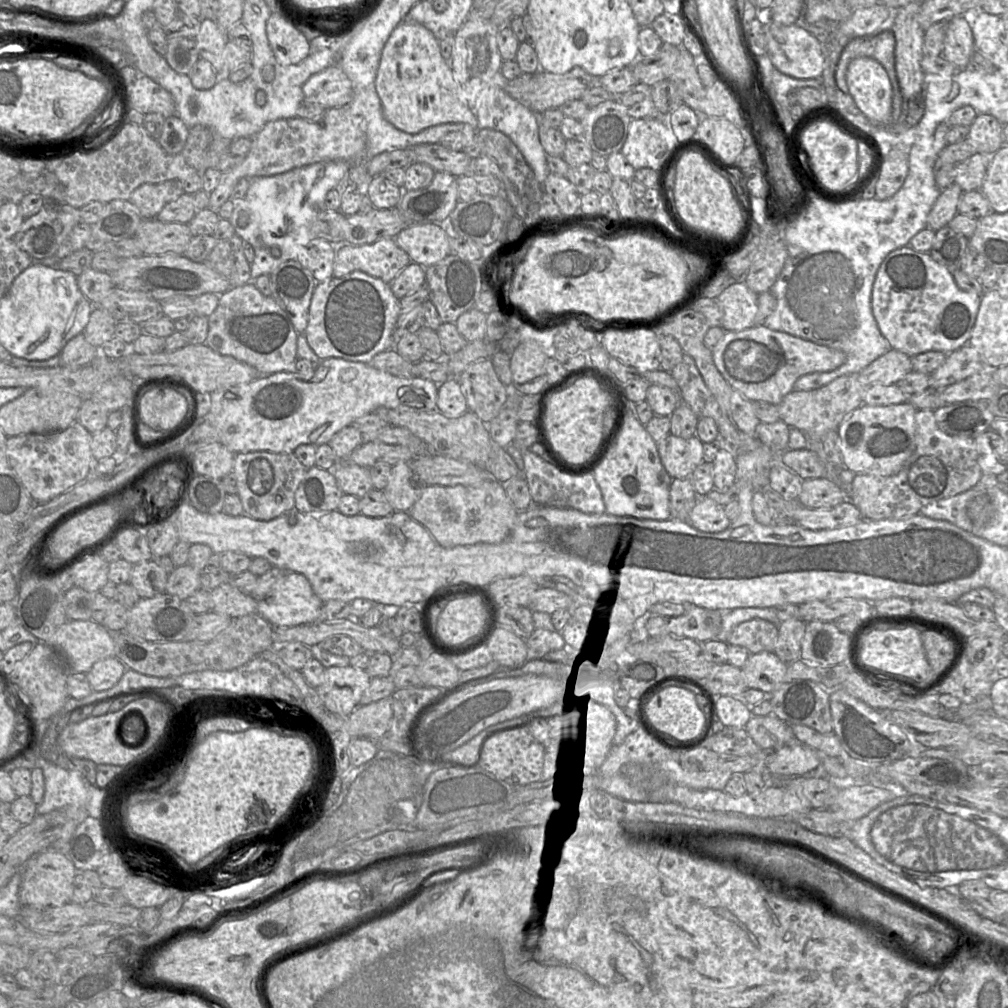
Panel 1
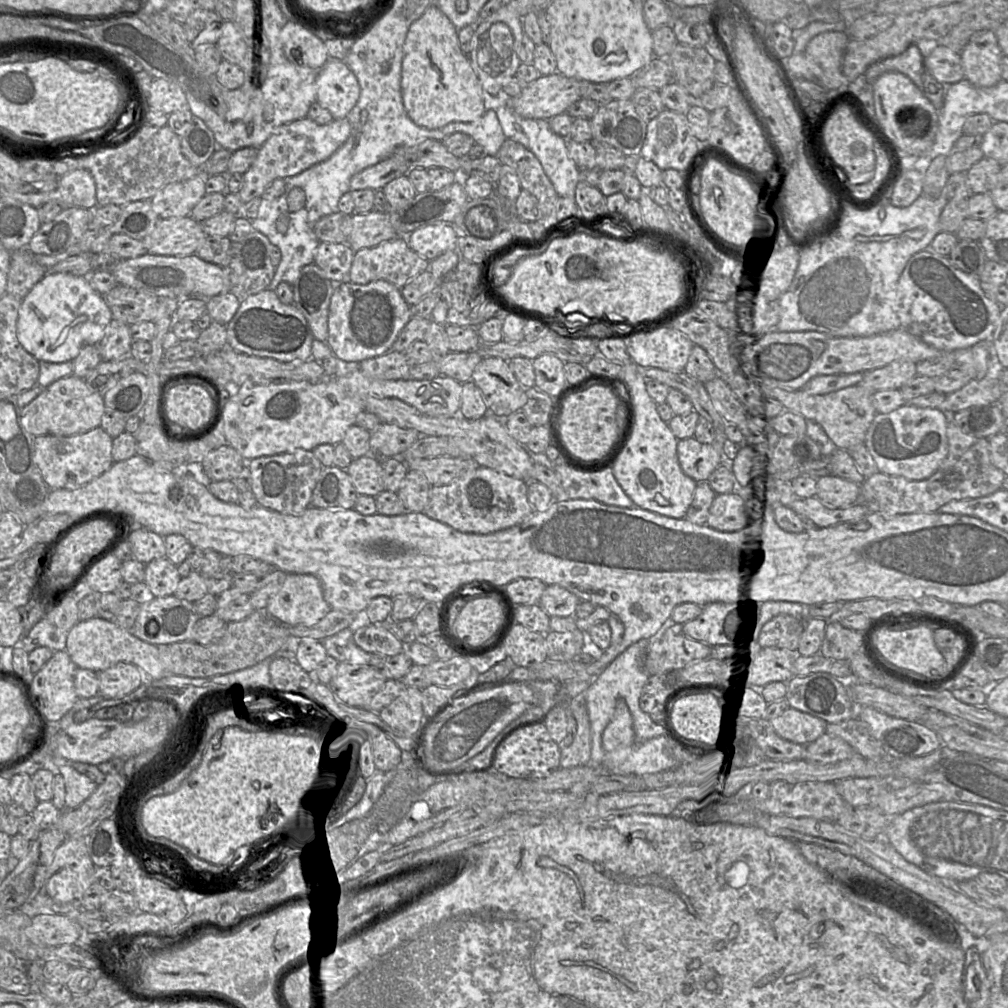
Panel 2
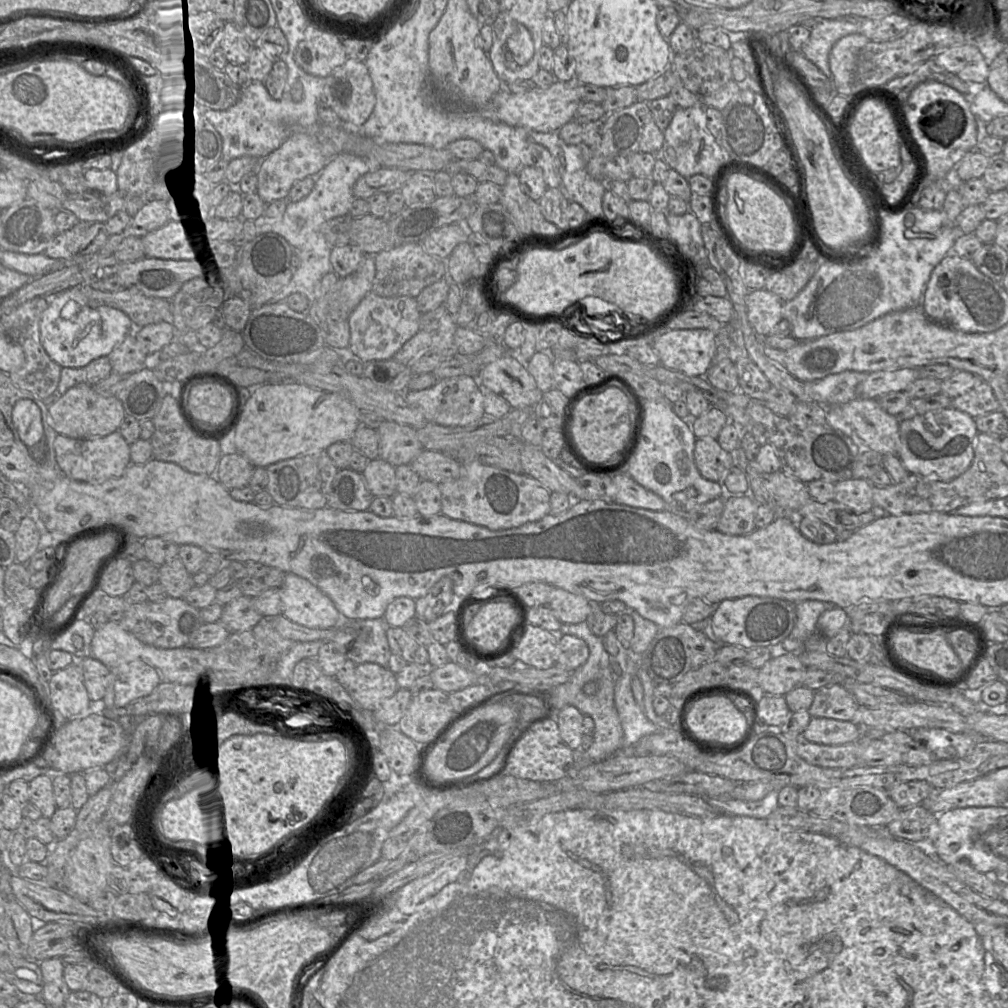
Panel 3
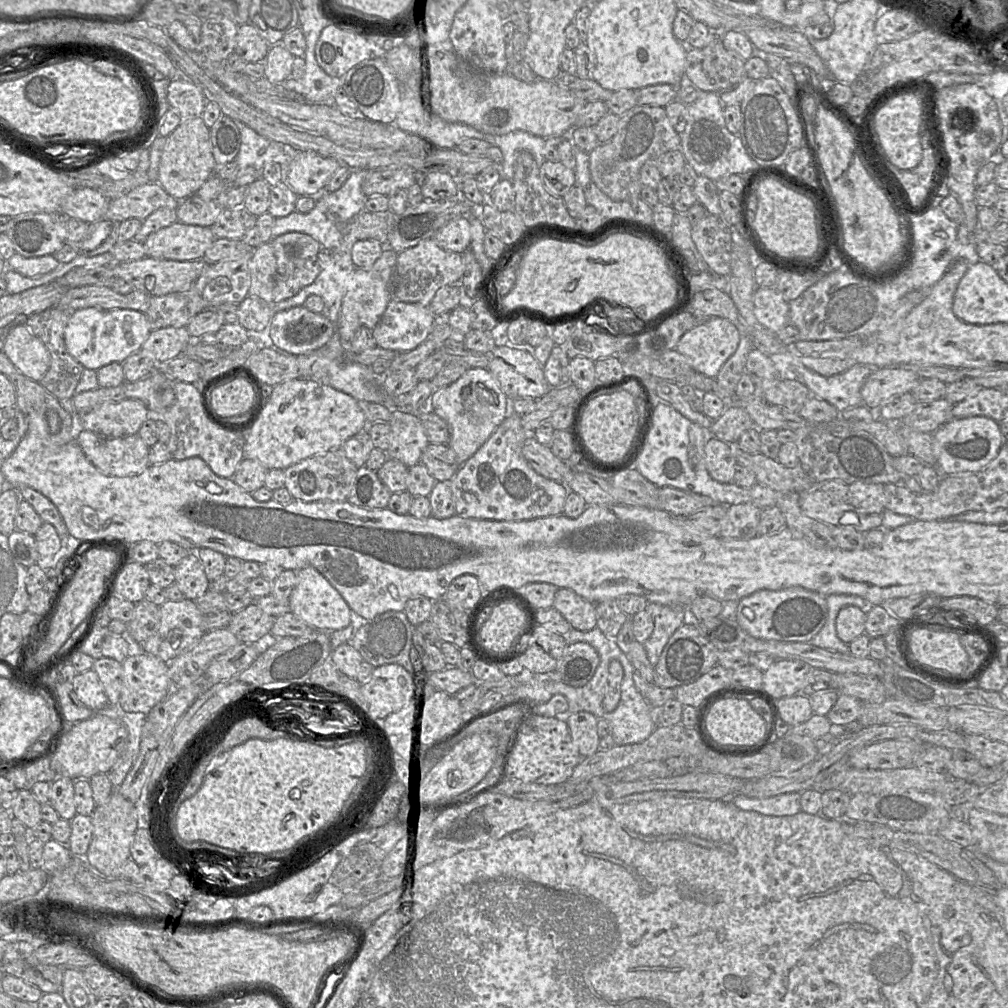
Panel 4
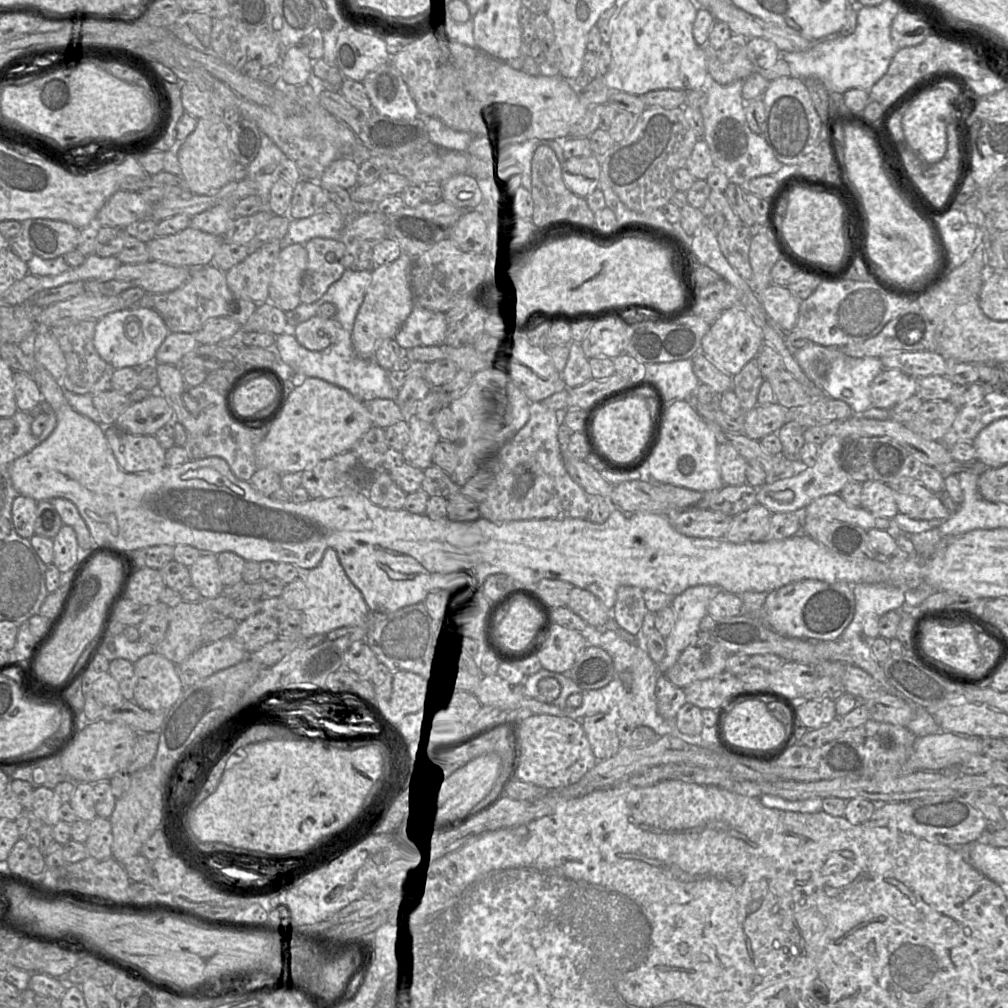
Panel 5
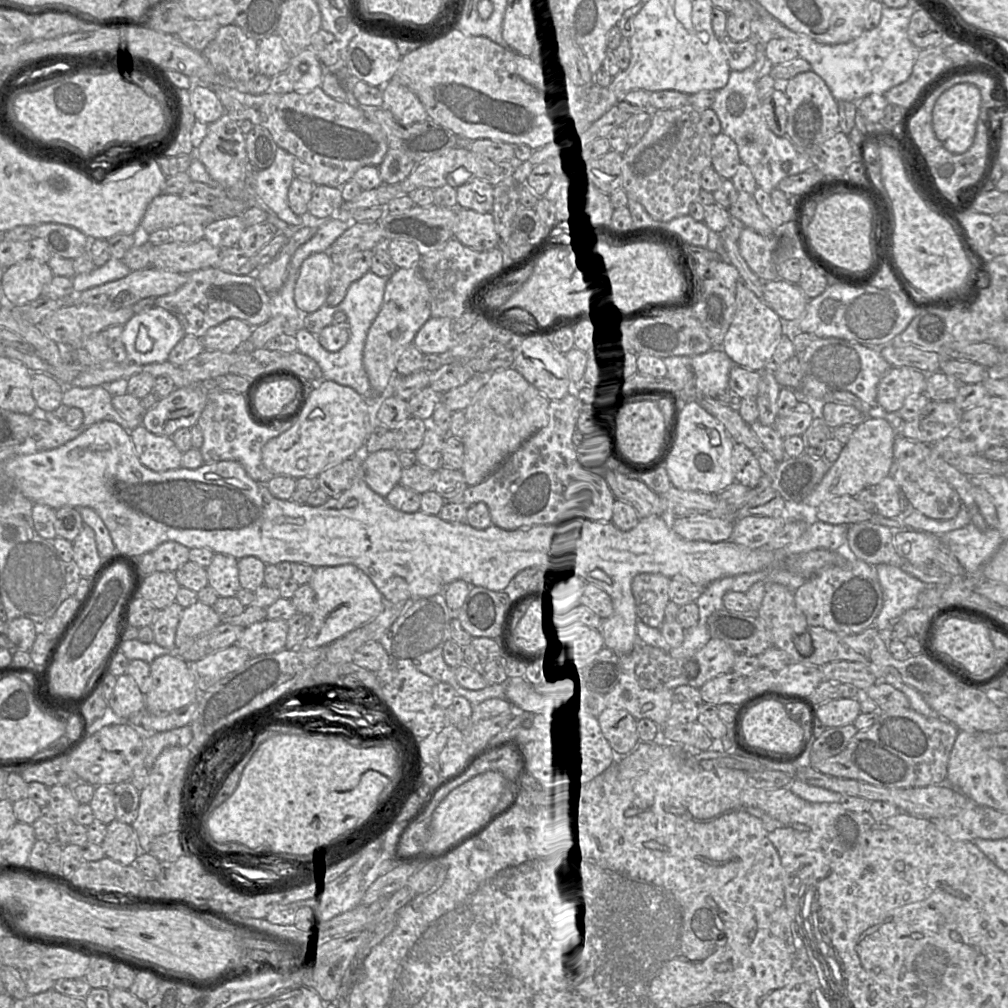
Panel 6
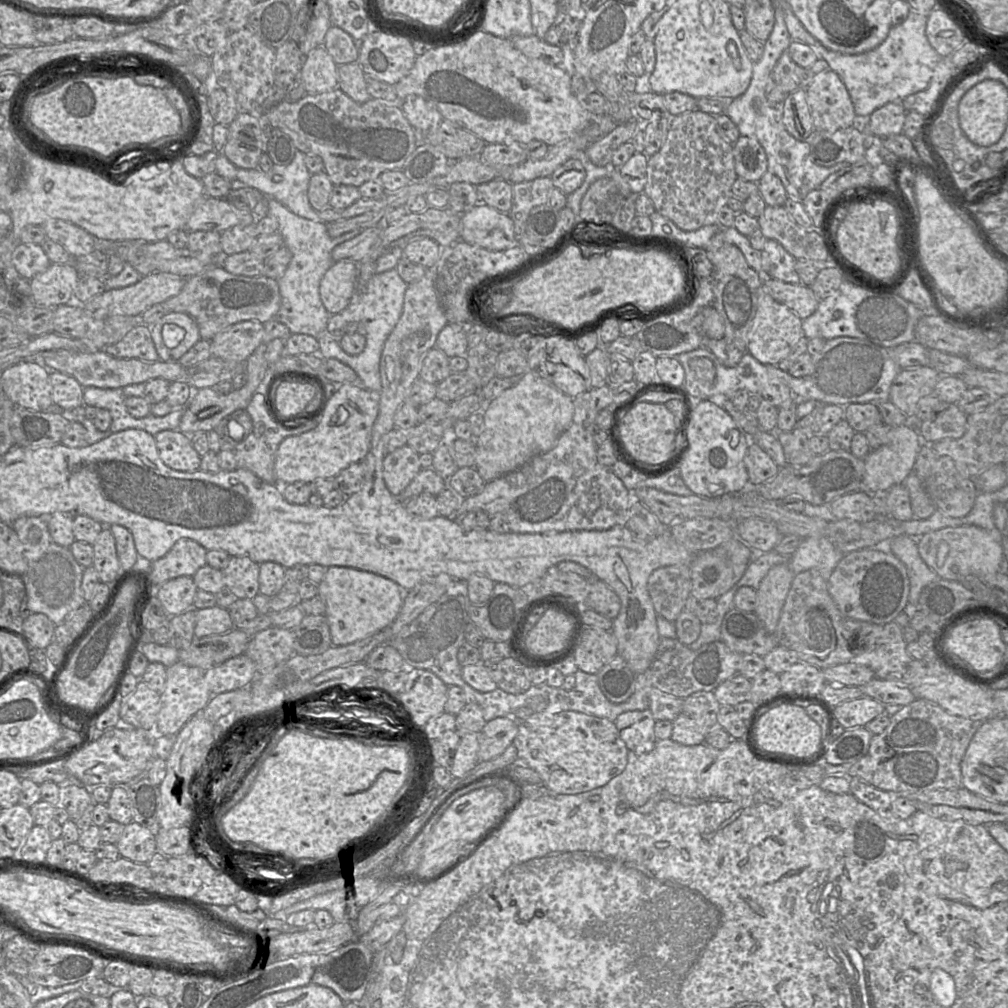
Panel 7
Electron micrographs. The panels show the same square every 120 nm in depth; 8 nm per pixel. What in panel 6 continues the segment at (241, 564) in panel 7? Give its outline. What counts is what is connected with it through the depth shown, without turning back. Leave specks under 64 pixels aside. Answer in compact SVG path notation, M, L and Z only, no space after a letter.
M214 554L206 570L208 585L217 592L219 597L236 596L241 589L237 558L226 554Z

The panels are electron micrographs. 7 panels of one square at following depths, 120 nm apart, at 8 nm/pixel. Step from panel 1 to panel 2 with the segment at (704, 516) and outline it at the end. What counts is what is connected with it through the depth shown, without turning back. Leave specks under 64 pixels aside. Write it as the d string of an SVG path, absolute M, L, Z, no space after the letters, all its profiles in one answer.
M735 493L716 495L706 525L720 532L743 528L743 500Z

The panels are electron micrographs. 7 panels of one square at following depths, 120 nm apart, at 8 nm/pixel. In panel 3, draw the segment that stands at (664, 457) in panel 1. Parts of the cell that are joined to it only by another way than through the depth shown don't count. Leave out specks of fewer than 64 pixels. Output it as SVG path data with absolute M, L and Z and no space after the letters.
M697 439L694 461L700 474L707 480L722 483L732 467L731 453L725 451L714 439Z

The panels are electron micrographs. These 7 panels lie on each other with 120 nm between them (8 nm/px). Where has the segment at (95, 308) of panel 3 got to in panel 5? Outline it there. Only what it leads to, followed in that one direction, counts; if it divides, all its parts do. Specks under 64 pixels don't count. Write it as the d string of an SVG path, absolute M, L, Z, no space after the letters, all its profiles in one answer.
M130 307L109 313L96 322L94 346L112 369L136 367L155 361L155 355L170 333L161 315L152 307Z

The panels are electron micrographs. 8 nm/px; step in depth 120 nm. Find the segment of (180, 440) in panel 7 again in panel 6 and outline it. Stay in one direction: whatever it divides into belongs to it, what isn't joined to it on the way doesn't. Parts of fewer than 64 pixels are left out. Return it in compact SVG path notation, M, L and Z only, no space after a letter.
M140 425L130 431L140 462L155 472L181 468L183 453L171 437L156 435Z

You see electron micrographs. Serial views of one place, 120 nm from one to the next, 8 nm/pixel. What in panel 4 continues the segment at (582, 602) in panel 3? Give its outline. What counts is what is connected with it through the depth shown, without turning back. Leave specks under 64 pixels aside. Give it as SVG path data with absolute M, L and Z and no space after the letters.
M558 589L553 608L559 611L573 629L589 631L597 626L595 604L570 589Z

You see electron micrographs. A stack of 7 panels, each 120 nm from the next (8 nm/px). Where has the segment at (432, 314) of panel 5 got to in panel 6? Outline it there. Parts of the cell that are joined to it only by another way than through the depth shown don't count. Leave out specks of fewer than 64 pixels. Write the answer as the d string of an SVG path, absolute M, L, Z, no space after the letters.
M430 317L415 335L412 345L423 354L448 354L454 345L452 320Z

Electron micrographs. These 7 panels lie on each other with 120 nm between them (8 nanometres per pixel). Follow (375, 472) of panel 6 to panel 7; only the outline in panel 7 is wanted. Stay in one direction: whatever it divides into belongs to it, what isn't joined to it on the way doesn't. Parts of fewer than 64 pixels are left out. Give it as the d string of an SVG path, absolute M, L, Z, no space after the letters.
M406 445L385 456L383 479L393 496L398 498L422 470L419 455Z

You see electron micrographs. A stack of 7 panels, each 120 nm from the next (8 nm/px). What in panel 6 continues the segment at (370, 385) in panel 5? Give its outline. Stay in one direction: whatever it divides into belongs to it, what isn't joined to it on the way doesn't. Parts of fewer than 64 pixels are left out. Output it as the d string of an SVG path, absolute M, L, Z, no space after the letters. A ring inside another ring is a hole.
M418 267L398 268L389 278L368 272L348 287L338 306L325 304L308 313L304 328L294 336L297 351L319 365L324 379L350 387L369 400L371 433L379 425L377 412L382 400L393 394L392 378L396 374L401 353L412 344L415 335L430 317L429 292ZM337 309L347 316L349 340L342 349L331 352L320 344L317 334L333 324L333 315Z

